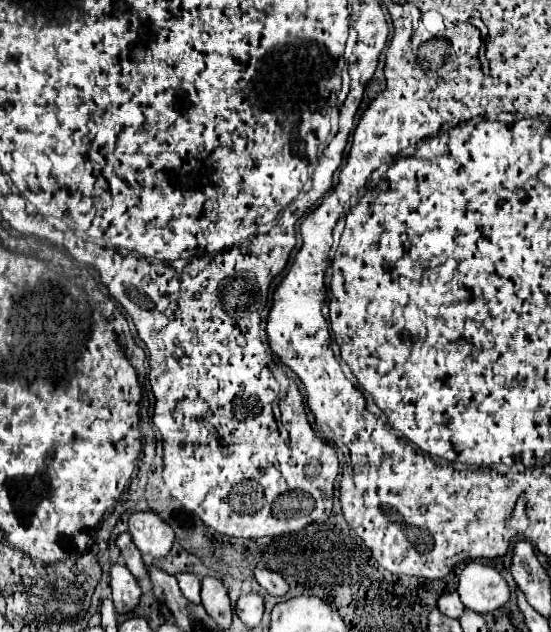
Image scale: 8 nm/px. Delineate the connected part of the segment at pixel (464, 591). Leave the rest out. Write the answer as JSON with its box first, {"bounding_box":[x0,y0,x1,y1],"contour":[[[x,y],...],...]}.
{"bounding_box":[458,561,510,615],"contour":[[[472,561],[460,573],[458,595],[468,609],[484,615],[504,607],[510,599],[510,589],[494,567]]]}

